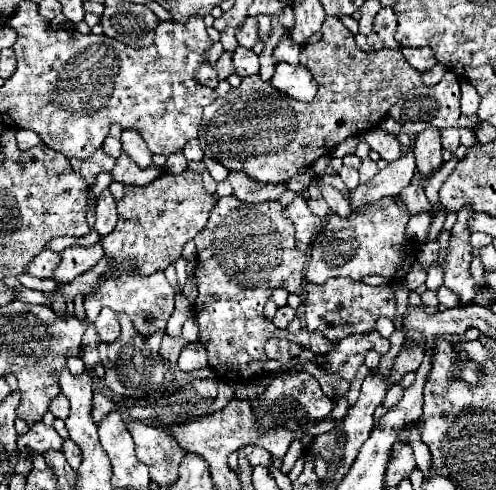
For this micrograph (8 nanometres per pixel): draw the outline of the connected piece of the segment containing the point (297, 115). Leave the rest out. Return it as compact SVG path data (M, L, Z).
M338 17L324 19L322 39L302 47L300 63L318 83L318 95L312 103L278 95L258 75L244 77L238 89L230 89L226 97L218 97L204 107L198 133L204 155L230 171L244 171L262 183L288 181L318 157L330 155L346 137L376 129L390 107L422 83L422 73L404 61L400 49L372 53L358 49L354 35Z

